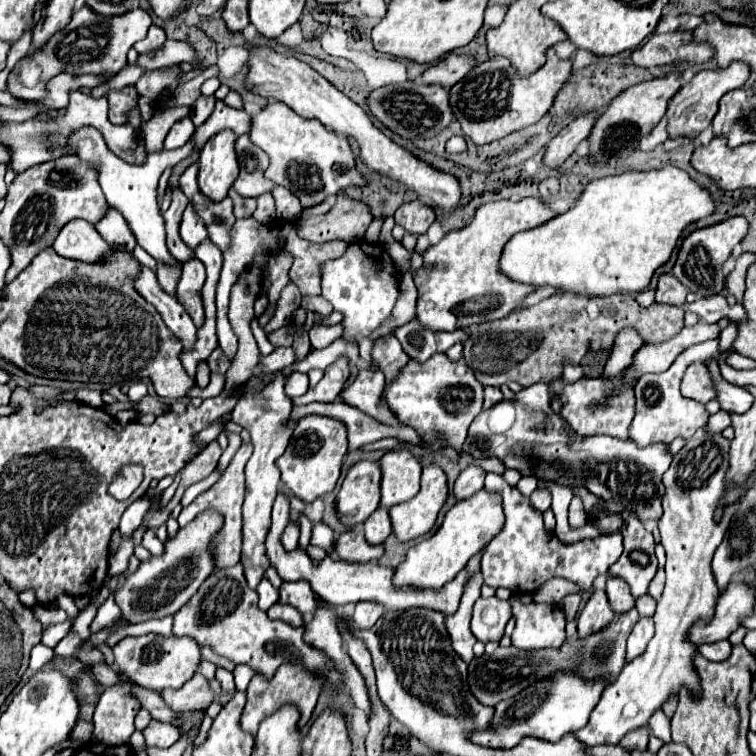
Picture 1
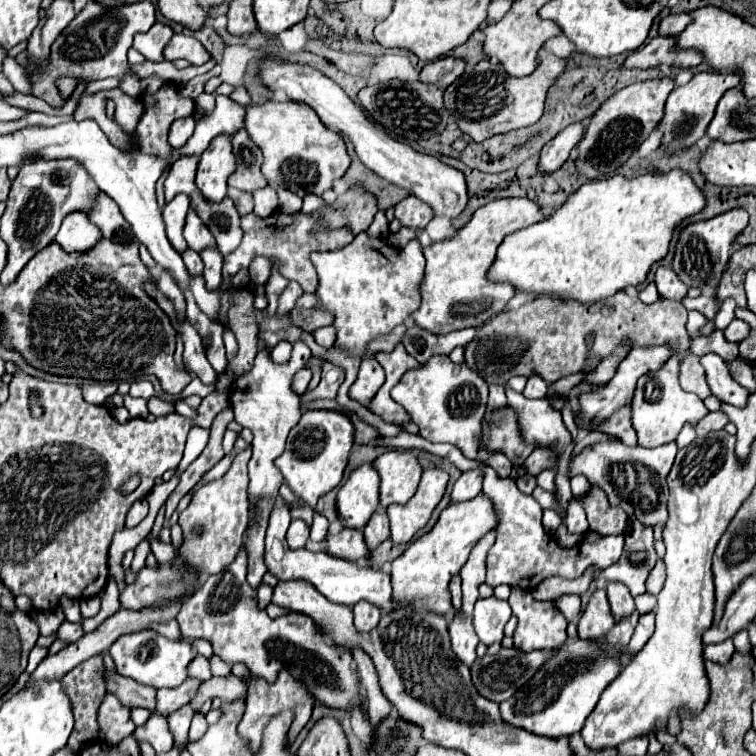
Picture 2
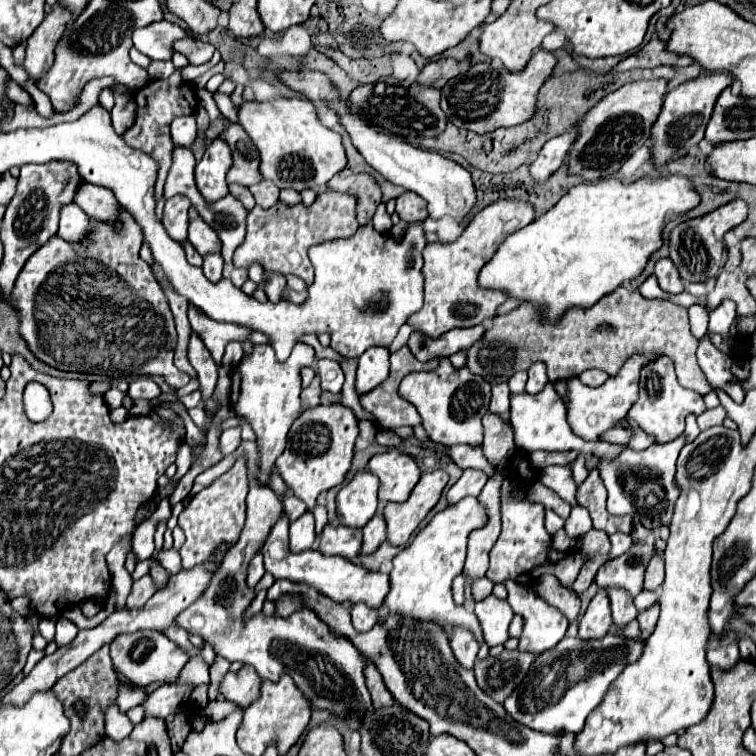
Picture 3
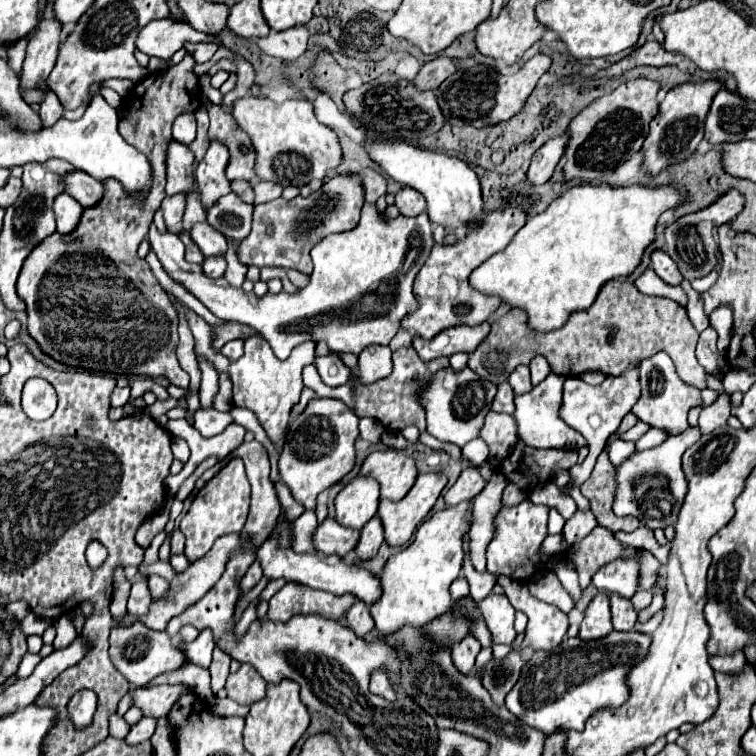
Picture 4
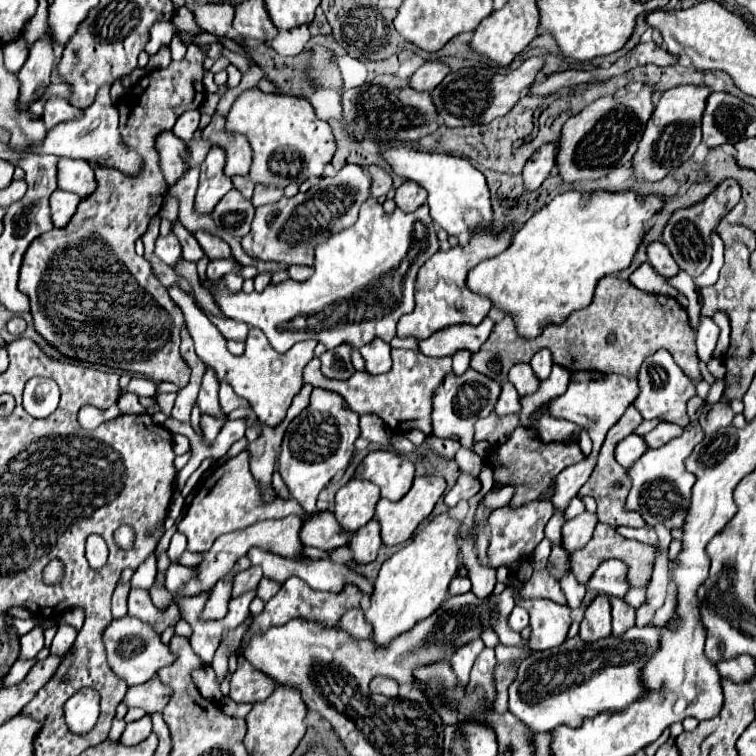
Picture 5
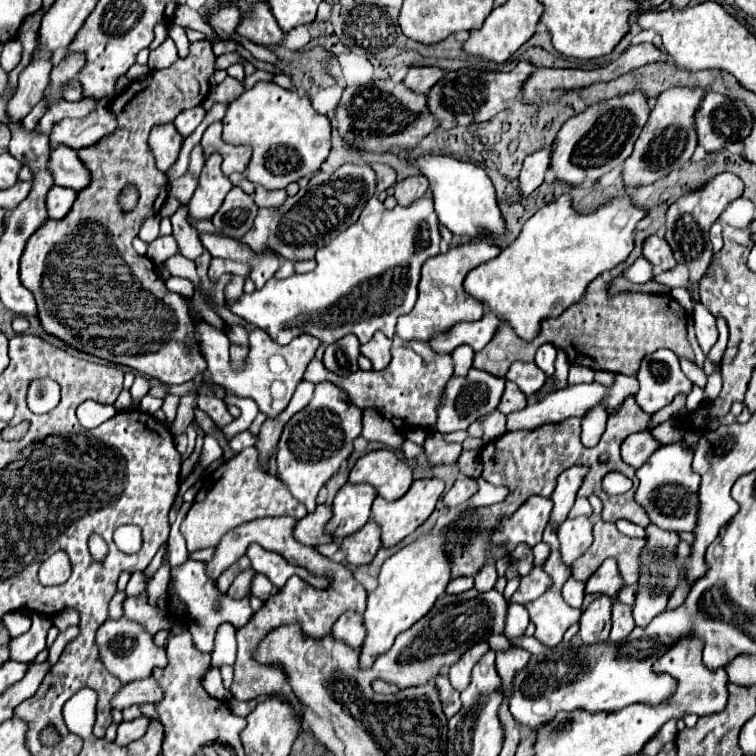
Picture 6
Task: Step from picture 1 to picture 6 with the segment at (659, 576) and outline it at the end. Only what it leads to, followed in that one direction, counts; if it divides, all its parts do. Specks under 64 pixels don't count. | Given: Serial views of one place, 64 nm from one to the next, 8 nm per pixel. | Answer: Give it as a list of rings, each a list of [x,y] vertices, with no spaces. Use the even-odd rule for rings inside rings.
[[[598,520],[594,524],[594,542],[572,566],[572,576],[584,582],[606,558],[616,558],[624,582],[636,584],[640,578],[640,552],[644,548],[646,540],[628,538],[616,530],[616,524]]]

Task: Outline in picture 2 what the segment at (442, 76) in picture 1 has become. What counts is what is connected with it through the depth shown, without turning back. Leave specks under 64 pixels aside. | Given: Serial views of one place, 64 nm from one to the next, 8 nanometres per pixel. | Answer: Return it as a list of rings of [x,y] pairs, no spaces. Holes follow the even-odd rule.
[[[446,56],[446,58],[440,58],[440,60],[428,62],[420,72],[420,82],[436,84],[438,88],[446,90],[448,84],[452,84],[454,80],[458,80],[464,74],[464,68],[466,68],[464,60]]]

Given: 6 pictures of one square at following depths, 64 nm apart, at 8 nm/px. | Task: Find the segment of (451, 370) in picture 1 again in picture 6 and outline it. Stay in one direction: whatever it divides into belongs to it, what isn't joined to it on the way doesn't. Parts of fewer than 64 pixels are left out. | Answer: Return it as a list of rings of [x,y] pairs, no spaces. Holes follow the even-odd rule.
[[[472,368],[464,378],[454,376],[452,380],[448,380],[448,388],[444,392],[444,400],[440,400],[440,412],[438,412],[438,422],[436,422],[436,432],[440,434],[450,434],[456,430],[468,430],[468,426],[478,418],[484,416],[488,412],[492,412],[504,392],[504,378],[496,378],[488,372],[476,370]],[[452,398],[452,404],[450,404]]]

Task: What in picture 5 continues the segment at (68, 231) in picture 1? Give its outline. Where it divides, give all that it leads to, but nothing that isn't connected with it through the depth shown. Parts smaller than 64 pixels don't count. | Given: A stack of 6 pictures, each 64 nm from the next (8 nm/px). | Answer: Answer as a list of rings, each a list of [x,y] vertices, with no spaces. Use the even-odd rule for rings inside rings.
[[[56,190],[50,196],[50,208],[52,208],[54,226],[56,228],[66,228],[68,220],[72,220],[72,216],[76,214],[78,204],[80,204],[80,198],[76,198],[76,194],[64,192],[64,190]]]

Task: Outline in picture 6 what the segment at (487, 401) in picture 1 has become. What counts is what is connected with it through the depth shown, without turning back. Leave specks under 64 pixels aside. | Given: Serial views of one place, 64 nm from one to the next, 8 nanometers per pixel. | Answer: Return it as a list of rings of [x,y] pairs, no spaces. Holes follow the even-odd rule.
[[[506,382],[506,390],[502,394],[502,400],[498,404],[498,410],[508,416],[510,412],[526,408],[526,396],[520,392],[520,388],[514,382]]]

